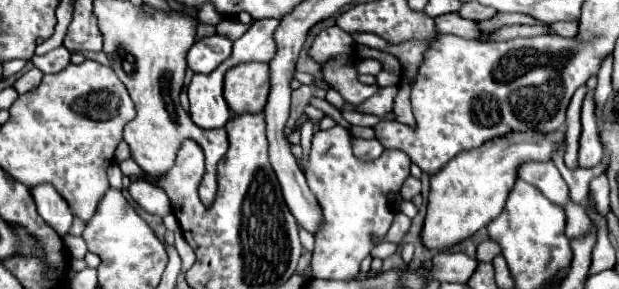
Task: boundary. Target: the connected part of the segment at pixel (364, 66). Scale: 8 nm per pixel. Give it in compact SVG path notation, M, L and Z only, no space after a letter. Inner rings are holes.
M360 60L356 64L356 70L358 70L358 74L372 74L372 76L376 76L382 70L382 66L380 66L378 60Z

